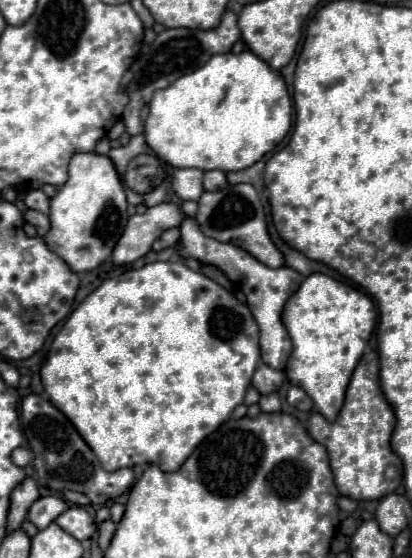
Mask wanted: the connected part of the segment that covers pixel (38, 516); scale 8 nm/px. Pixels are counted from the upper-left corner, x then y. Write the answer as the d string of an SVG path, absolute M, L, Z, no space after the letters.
M42 496L32 504L28 516L38 526L38 530L44 530L50 522L54 522L68 508L70 504L60 496Z

